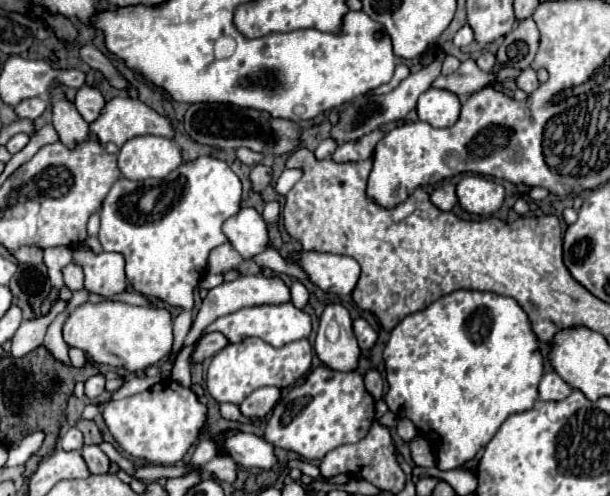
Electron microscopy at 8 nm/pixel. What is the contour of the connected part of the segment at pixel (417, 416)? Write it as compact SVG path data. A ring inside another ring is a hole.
M466 289L454 291L452 295L444 295L436 299L436 303L430 303L424 311L416 311L404 317L398 323L398 327L390 333L390 339L384 349L384 363L386 363L386 379L388 379L388 393L382 397L384 403L388 405L388 409L394 415L408 417L420 431L424 431L426 437L434 441L434 445L438 445L438 467L440 469L456 469L464 461L470 461L482 447L486 447L486 443L494 437L494 433L498 431L498 427L504 423L508 415L532 409L534 403L538 401L536 387L544 375L544 357L538 347L536 333L532 331L532 323L528 323L528 313L512 297L502 297L502 295L488 293L488 291L466 291Z

